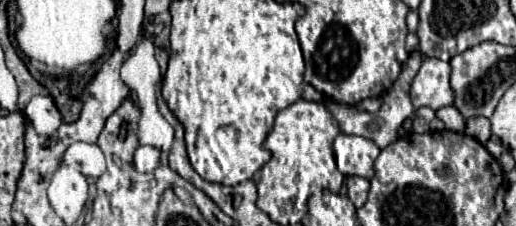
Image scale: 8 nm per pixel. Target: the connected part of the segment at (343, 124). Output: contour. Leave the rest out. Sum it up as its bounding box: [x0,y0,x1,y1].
[325,49,423,147]

